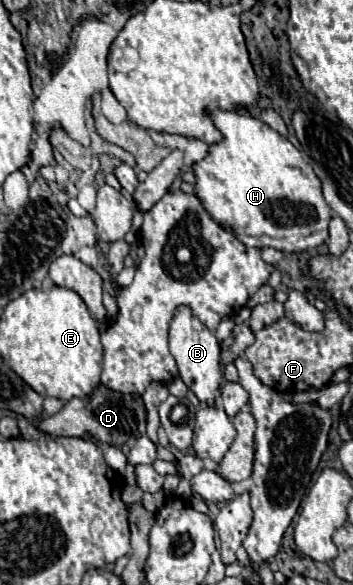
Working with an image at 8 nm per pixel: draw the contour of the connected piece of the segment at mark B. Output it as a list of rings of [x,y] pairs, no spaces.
[[[186,306],[178,308],[170,324],[170,352],[178,364],[180,378],[184,380],[184,384],[196,394],[202,404],[212,406],[214,400],[220,396],[220,384],[224,382],[220,364],[220,344],[214,334]]]

